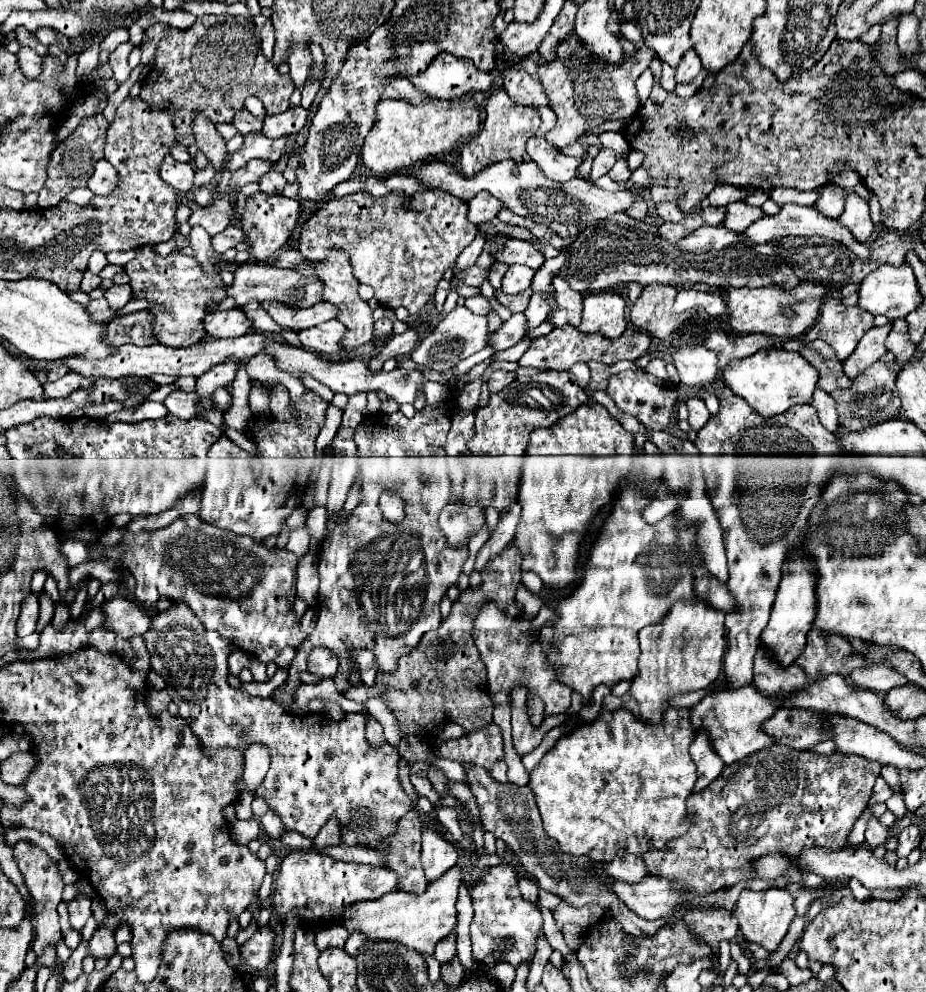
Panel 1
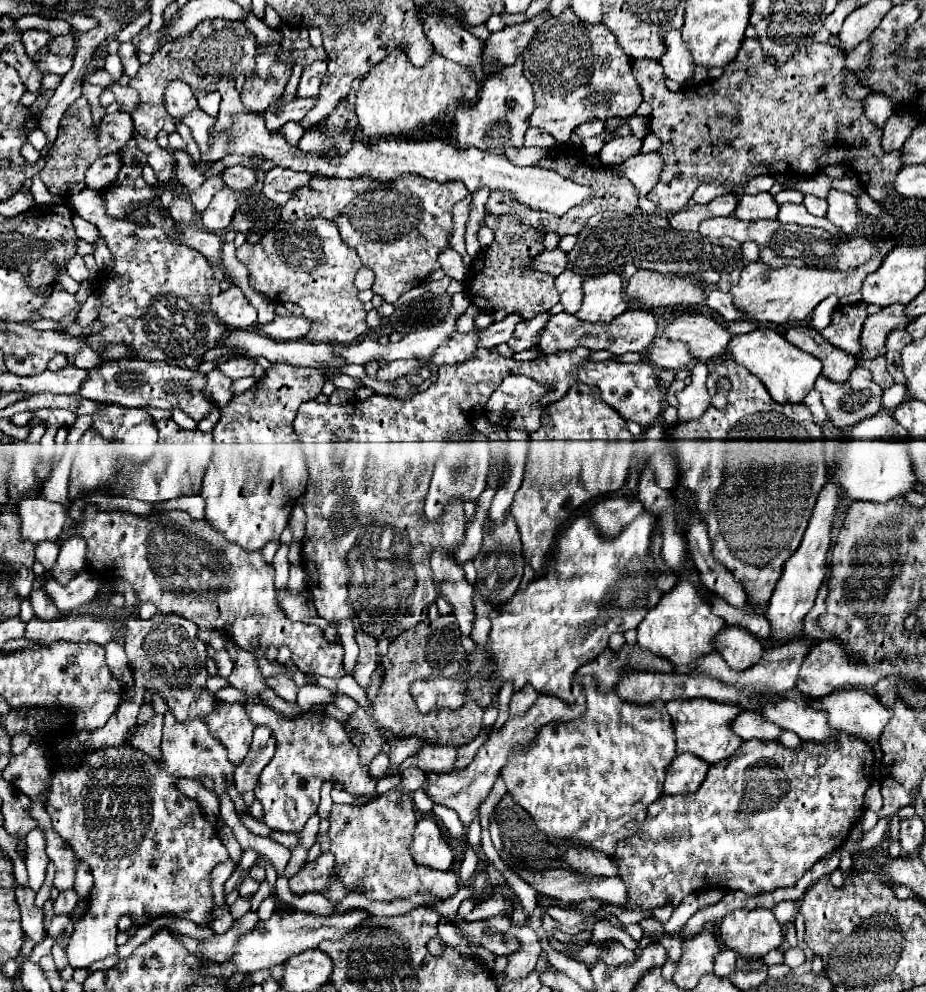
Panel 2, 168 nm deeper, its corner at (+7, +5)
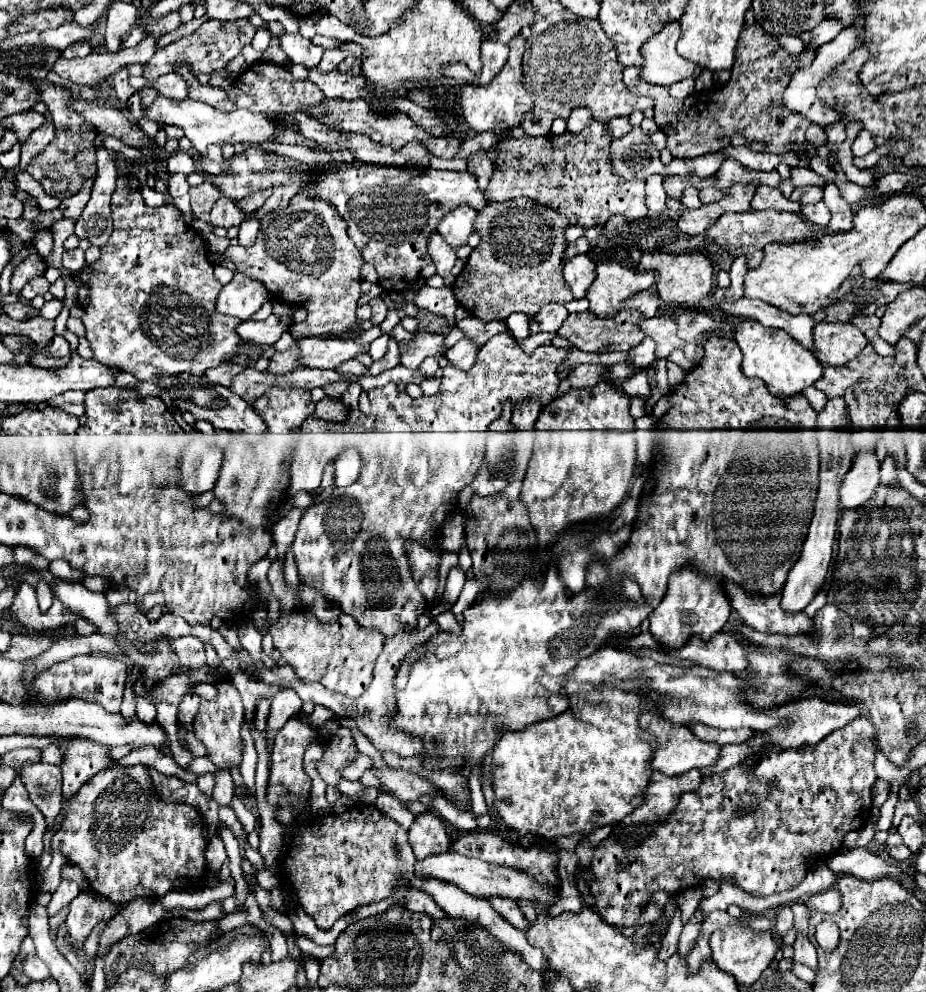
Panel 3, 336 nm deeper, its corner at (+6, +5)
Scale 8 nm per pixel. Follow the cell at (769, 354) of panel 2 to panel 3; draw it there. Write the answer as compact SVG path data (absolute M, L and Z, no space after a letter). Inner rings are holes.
M743 320L735 328L735 340L743 352L741 372L745 376L761 378L767 384L769 392L775 396L799 394L803 388L813 386L823 374L821 362L783 330L767 328L757 320Z

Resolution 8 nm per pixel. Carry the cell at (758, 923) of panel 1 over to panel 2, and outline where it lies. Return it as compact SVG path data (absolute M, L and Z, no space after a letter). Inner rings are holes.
M770 908L734 910L720 924L720 934L728 948L744 958L760 958L784 942L784 928L774 920Z

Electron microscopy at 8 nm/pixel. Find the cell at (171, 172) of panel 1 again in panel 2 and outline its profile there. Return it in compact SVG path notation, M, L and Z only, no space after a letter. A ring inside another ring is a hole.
M134 132L134 136L138 138L138 148L142 148L142 152L148 156L148 164L152 166L156 178L158 180L172 180L174 172L176 172L174 154L170 150L160 148L156 140L144 140L136 132Z

